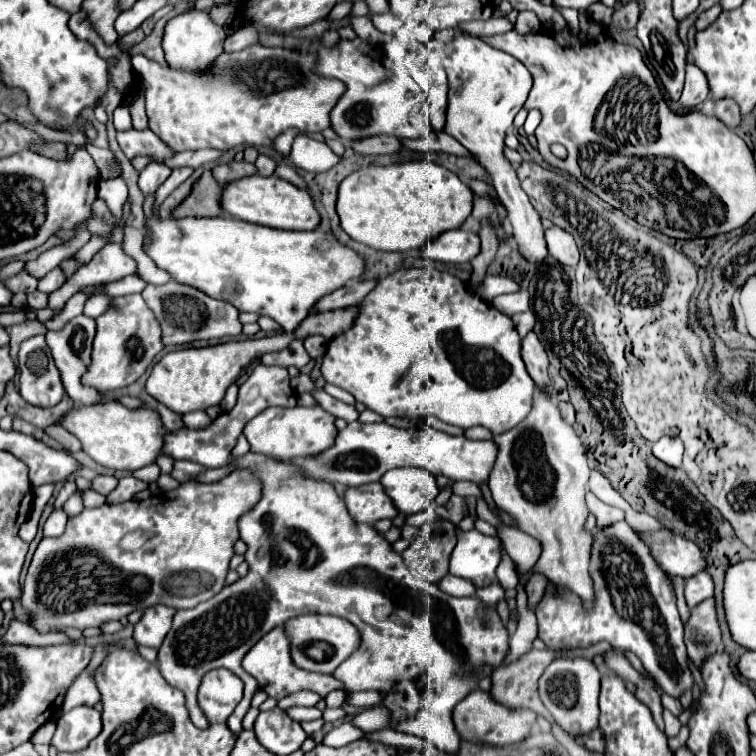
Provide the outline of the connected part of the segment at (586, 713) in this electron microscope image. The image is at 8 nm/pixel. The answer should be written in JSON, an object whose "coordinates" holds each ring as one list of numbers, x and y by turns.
{"coordinates":[[582,656,572,658,556,658,542,674,540,698,542,704,550,710,554,720,570,734,580,736,598,728,598,692,600,692,600,672,592,664,592,660]]}

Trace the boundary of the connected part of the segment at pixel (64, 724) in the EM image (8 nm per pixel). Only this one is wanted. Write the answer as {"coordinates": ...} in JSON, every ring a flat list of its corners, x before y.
{"coordinates":[[74,708,66,712,56,722,56,732,52,736,52,746,58,752,80,752,90,740,100,734,102,720,96,708]]}

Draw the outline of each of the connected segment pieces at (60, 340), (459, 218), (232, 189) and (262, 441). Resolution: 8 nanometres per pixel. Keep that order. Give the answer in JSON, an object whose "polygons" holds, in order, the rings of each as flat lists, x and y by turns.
{"polygons":[[[76,316,62,330,46,332,46,342,48,342,52,356,54,356,54,362,62,374,64,388,76,404,94,404,96,400,100,400,100,394,94,388,82,386,82,382,80,382,82,374,86,372,86,368,90,364,90,350,92,350,94,332,96,332,96,322,92,322,92,318,88,318,88,316]],[[406,162,392,166,368,166,358,172,352,172,338,190,338,216,342,228,356,240,376,250,386,252,406,252,412,248,424,248,428,240,434,240,446,230,462,228,466,218,472,214,474,194,468,184,464,184,454,172,438,166,434,162]],[[256,174,244,180,230,182,228,186,224,186,222,206,234,218,240,218,252,224,260,224,260,226,280,228,280,230,316,230,322,220,320,212,316,210,314,198,310,196,308,190,302,190,276,176,264,178]],[[320,406,312,408,266,408,258,416,254,416,246,428,244,436,250,444,250,452,264,454,264,456,274,456,284,462,288,462,294,456,314,456,326,448,332,446,336,438,336,426,334,426,334,416,322,410]]]}

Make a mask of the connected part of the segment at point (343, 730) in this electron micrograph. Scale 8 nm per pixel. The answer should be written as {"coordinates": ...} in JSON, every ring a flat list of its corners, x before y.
{"coordinates":[[344,722,342,726,332,728,332,730,326,734,324,744,326,744,326,746,340,748,340,746,346,746,346,744,350,744,350,742,354,742,354,740,360,740,362,736,364,736,362,730,354,728,350,722]]}

